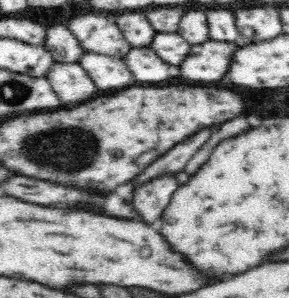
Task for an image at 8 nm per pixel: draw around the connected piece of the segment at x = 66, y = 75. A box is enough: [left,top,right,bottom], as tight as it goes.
[48,64,98,104]

